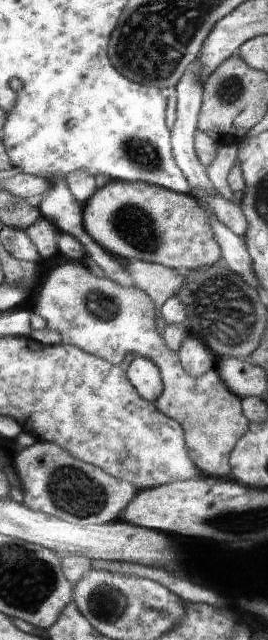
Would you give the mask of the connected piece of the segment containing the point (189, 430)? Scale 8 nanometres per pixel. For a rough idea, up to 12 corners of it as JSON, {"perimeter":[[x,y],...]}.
{"perimeter":[[80,262],[41,278],[62,344],[154,361],[158,411],[202,477],[229,478],[250,427],[215,368],[188,375],[145,291]]}

